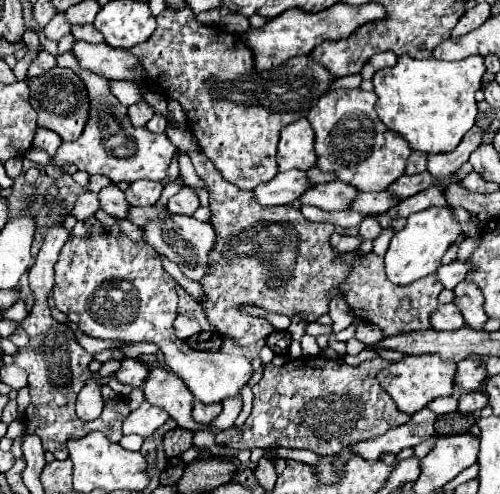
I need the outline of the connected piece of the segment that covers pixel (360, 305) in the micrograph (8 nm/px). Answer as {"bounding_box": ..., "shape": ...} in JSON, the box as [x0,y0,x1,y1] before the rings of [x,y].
{"bounding_box":[339,253,443,337],"shape":[[[375,253],[361,255],[359,261],[349,271],[349,275],[339,285],[339,293],[351,307],[353,315],[357,319],[377,325],[383,331],[383,337],[431,329],[431,313],[439,305],[437,297],[441,291],[443,291],[443,285],[439,283],[435,273],[431,273],[429,277],[423,277],[421,281],[413,281],[409,285],[391,283],[383,269],[383,257]]]}

